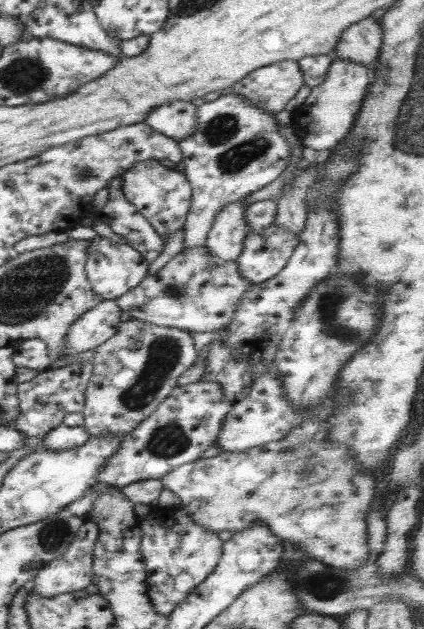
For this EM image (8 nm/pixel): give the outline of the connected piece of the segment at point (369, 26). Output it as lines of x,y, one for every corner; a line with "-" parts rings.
367,17
341,32
336,48
331,55
333,58
342,57
353,63
371,66
381,51
382,37
380,20

